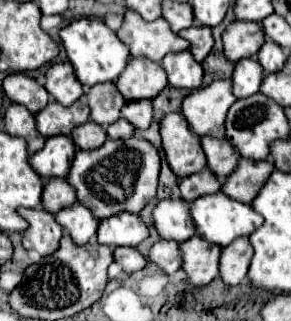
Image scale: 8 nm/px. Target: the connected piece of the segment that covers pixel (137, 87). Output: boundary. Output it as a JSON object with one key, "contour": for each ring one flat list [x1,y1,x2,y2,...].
{"contour":[[131,57,125,71,117,79,117,89,125,101,153,99,167,85,167,75,159,63,153,63,145,57]]}

